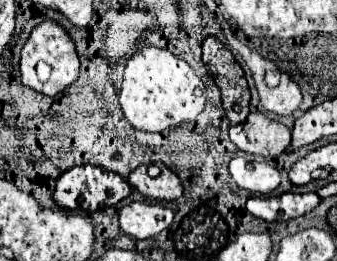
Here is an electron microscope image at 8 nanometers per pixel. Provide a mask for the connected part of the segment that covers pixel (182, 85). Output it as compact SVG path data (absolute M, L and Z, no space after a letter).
M144 47L128 59L120 89L120 107L132 127L140 131L164 131L196 119L204 109L206 87L210 83L204 83L186 61L160 47Z

